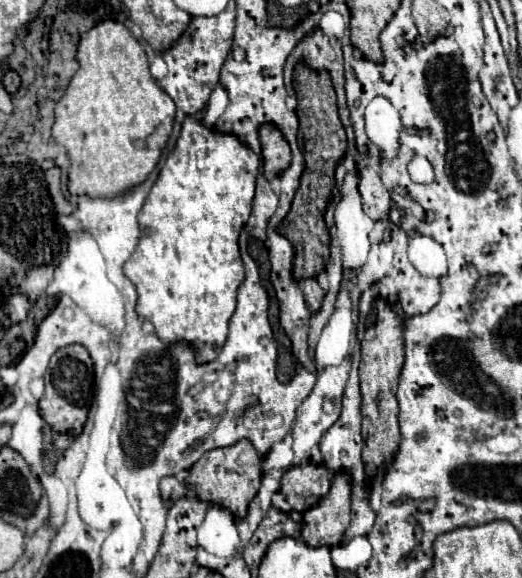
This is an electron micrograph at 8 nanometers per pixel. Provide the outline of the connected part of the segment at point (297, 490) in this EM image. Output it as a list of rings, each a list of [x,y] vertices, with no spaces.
[[[317,464],[291,466],[281,478],[281,494],[297,512],[305,512],[317,506],[319,500],[329,492],[329,486],[329,470]]]

